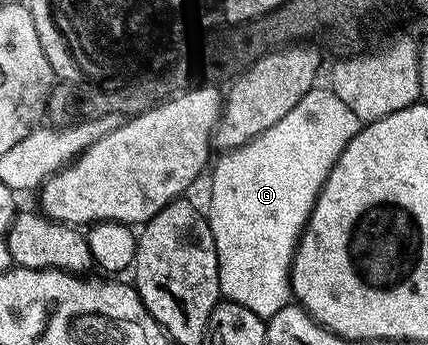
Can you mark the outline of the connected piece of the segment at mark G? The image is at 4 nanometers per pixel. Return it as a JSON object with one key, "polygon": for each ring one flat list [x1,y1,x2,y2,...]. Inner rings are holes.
{"polygon":[[315,85,271,129,243,146,223,152,223,156,215,160,206,216,216,241,221,293,227,302,244,305,265,319,289,306,292,299,291,261,299,237,340,153,344,153,346,146,358,136,359,130,360,120,348,105,344,105,344,101,340,101,337,90,330,88,329,91,326,87]]}

